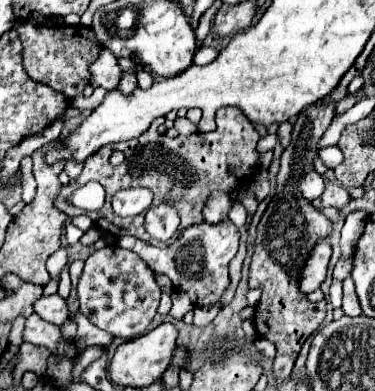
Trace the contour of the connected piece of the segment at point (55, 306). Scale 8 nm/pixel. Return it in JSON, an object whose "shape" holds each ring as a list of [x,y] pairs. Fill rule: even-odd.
{"shape":[[[52,294],[52,296],[42,296],[34,302],[34,312],[38,316],[42,316],[44,320],[56,324],[56,326],[62,326],[70,314],[68,314],[68,306],[66,306],[66,300],[58,294]]]}

